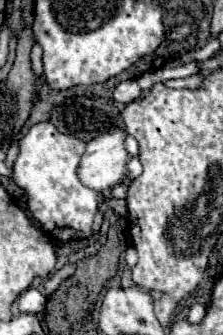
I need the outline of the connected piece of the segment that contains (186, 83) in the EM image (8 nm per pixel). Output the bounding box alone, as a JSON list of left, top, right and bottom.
[167,74,203,90]

